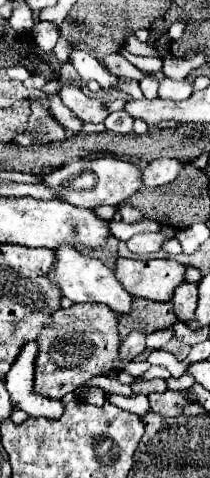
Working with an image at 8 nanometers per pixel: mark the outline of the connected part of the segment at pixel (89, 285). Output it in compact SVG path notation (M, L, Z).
M57 246L53 270L49 272L49 280L61 290L65 298L71 302L99 302L107 304L117 314L127 314L131 310L131 294L121 286L121 282L115 278L113 270L109 270L99 258L91 258L87 254L81 254L73 246Z

